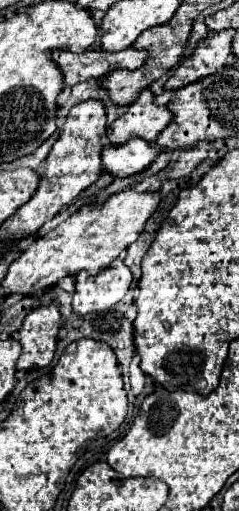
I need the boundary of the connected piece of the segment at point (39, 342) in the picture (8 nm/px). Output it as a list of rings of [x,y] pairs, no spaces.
[[[53,303],[33,309],[19,329],[19,343],[23,351],[17,361],[17,369],[47,367],[55,353],[59,327],[61,313]]]

